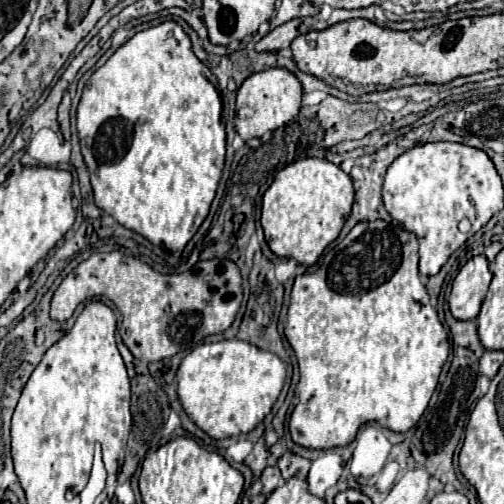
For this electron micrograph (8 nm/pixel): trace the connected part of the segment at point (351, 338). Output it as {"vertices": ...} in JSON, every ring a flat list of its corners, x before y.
{"vertices":[[365,221,365,223,357,223,343,241,335,243,323,255,323,259,319,261,319,265,313,273,303,273,303,275,295,277,293,291,291,291,291,303,289,303,289,311,287,311,287,325,285,325,285,337,287,337,289,345,293,347,293,353,295,353,297,363,299,363,299,383,295,389,299,403,293,407,293,411,289,415,289,433,291,433,293,443,297,443,301,447,309,447,309,449,345,447,355,439,357,429,369,421,375,421,381,427,395,431,395,433,405,433,417,425,419,417,423,415,423,411,425,411,425,407,427,407,427,403,435,391,439,373,441,373,441,369,447,361,447,355,449,355,447,331,443,329,443,325,437,317,437,309,431,307,431,303,429,303,429,295,427,295,425,285,419,281,417,263,419,263,419,255,417,255,415,235,405,231,395,221,391,221,391,223]]}

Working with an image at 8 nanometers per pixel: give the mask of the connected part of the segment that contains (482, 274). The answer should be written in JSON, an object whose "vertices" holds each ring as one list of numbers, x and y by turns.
{"vertices":[[485,255,471,257,457,273,451,295,449,309,455,319,473,319,479,313,481,301,489,289,491,271]]}

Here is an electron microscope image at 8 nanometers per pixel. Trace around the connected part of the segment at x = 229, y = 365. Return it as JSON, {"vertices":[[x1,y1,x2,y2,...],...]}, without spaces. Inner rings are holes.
{"vertices":[[239,339,197,345,177,369,177,393,189,419,211,439,249,433,271,411,285,383,285,363]]}

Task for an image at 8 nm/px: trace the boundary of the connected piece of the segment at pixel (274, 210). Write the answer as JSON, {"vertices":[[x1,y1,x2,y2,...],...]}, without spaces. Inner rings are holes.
{"vertices":[[299,159,281,169,261,201,261,227,273,255,291,257,299,265,315,265,325,247,335,241,351,213,353,183,327,159]]}

